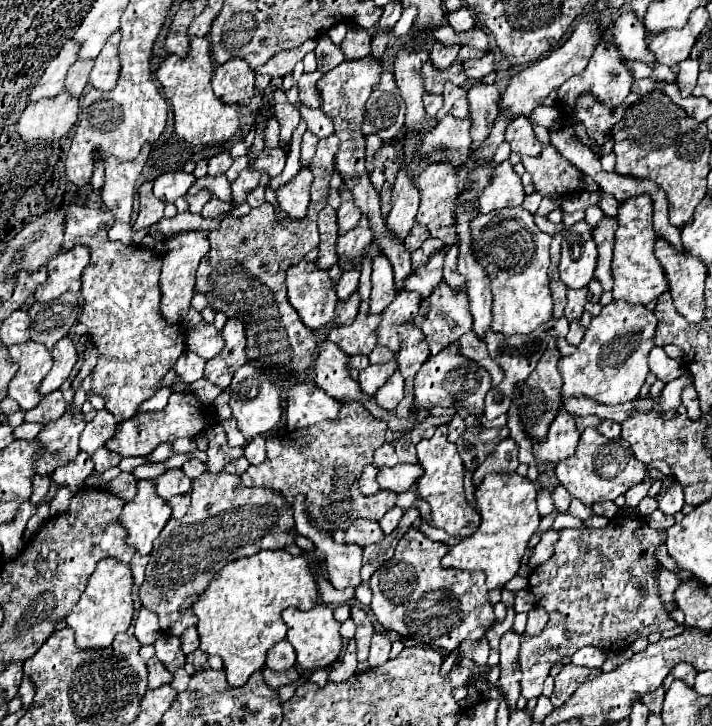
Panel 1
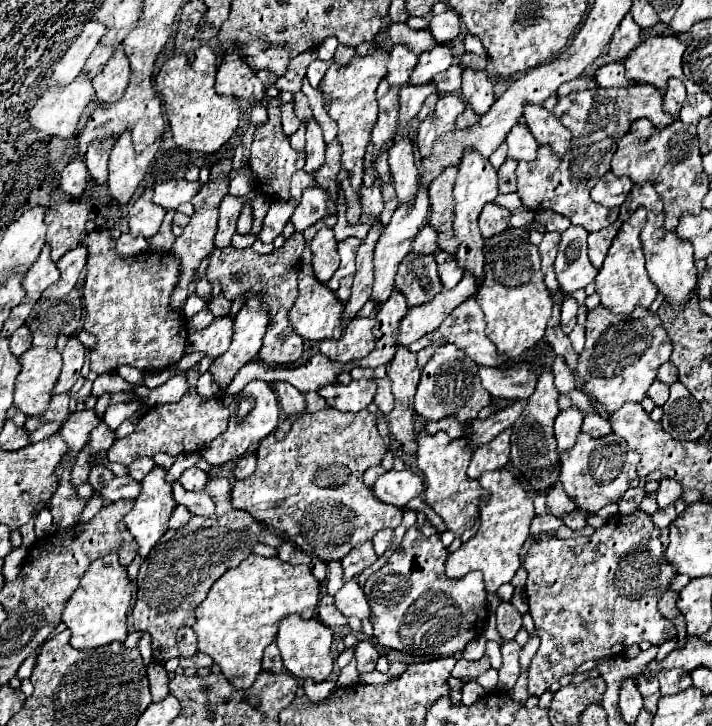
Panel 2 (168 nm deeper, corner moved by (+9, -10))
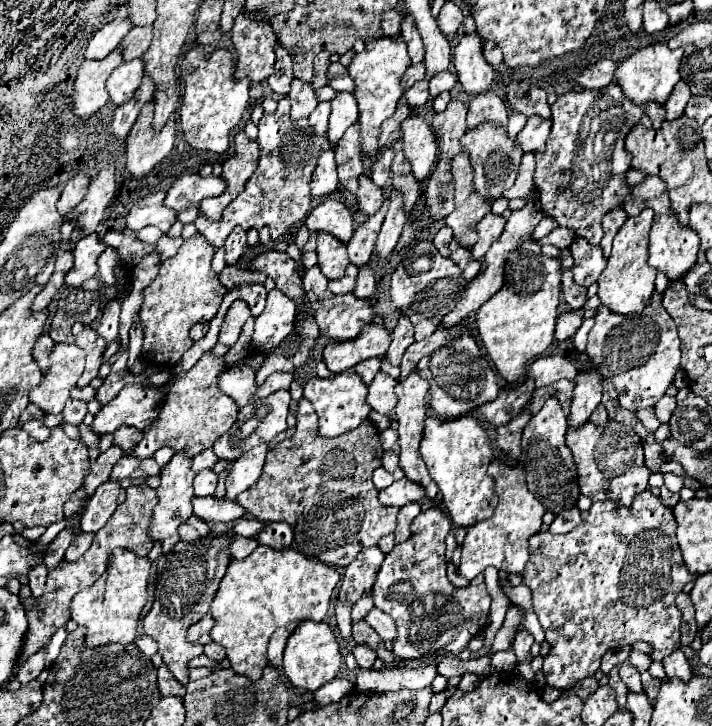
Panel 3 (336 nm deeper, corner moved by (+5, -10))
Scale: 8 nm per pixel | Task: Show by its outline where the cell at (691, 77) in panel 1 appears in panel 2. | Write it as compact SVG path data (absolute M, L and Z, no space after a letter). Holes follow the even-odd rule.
M680 78L668 80L668 90L664 94L664 110L670 114L678 114L682 108L682 102L686 98L686 88Z

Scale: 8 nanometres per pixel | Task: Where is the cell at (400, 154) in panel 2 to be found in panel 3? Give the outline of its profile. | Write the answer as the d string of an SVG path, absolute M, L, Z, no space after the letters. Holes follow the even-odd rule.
M412 114L402 124L402 148L412 164L416 180L424 180L438 160L438 144L432 128L420 114Z

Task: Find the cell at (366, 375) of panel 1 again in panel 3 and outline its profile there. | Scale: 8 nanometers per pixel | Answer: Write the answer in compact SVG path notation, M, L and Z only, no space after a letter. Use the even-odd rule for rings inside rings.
M352 370L336 374L334 378L310 378L304 386L304 396L312 402L318 414L318 432L320 436L334 438L342 432L356 428L370 414L370 406L366 402L366 384Z

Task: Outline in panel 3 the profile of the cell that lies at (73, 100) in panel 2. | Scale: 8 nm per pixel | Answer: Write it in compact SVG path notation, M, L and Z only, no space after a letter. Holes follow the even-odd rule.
M116 48L110 52L104 60L86 60L78 72L78 78L74 82L74 114L80 118L92 116L96 110L100 110L108 100L106 92L106 80L112 74L116 66L124 62L122 48Z

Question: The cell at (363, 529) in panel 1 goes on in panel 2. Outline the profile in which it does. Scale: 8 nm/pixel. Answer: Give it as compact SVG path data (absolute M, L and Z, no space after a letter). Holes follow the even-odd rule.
M372 542L356 544L344 558L342 558L342 568L344 568L344 580L350 580L352 576L358 576L366 566L370 566L376 560L376 552L372 550Z

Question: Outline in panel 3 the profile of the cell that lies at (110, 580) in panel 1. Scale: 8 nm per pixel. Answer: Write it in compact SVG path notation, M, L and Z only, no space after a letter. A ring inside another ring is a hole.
M116 548L110 556L106 572L86 590L78 592L70 604L72 620L86 628L88 646L104 646L112 642L130 644L136 638L140 614L148 602L148 578L152 562L148 556L136 556L126 548Z

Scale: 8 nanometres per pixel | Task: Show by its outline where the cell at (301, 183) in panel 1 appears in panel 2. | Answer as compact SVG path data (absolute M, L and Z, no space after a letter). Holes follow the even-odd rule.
M306 188L290 222L298 232L304 232L308 226L324 218L324 214L326 214L326 192L320 188Z

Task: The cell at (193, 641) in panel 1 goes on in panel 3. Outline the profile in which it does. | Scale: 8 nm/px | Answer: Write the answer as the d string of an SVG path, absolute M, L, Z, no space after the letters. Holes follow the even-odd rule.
M206 614L202 620L198 620L196 624L190 626L190 630L188 630L188 640L190 640L190 642L200 642L200 644L208 644L208 642L212 642L212 638L210 638L212 624L214 624L212 616Z

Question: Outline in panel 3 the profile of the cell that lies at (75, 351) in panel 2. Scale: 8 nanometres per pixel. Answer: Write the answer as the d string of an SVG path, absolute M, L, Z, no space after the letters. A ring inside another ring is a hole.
M82 326L82 330L76 334L76 344L86 350L86 370L84 370L82 378L78 380L78 386L84 388L98 376L98 370L102 366L102 356L106 352L108 344L90 326L85 326L85 328Z

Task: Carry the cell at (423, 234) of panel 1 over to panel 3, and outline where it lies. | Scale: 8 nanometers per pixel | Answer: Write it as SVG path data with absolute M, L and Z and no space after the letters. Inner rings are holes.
M446 226L446 228L440 228L438 234L434 236L434 246L438 248L438 252L442 256L450 256L450 242L452 242L452 230Z

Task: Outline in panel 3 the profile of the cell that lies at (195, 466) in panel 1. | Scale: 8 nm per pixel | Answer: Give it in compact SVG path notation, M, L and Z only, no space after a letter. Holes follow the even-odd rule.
M202 470L194 478L194 492L196 496L212 496L218 484L218 476L212 470Z

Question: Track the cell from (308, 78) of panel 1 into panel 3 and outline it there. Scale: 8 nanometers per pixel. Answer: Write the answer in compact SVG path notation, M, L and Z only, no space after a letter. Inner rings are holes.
M322 152L318 156L318 168L312 174L312 196L314 198L326 198L338 188L338 174L336 174L336 162L334 152Z

